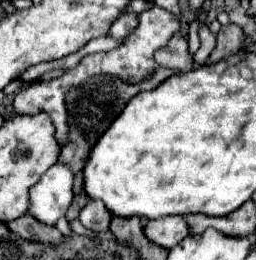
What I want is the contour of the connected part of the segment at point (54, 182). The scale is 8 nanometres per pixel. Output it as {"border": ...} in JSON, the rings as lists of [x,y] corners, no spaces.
{"border":[[[52,165],[42,175],[38,185],[30,189],[28,215],[38,219],[42,225],[54,227],[56,221],[66,215],[66,209],[72,203],[72,183],[74,175],[66,165]]]}

